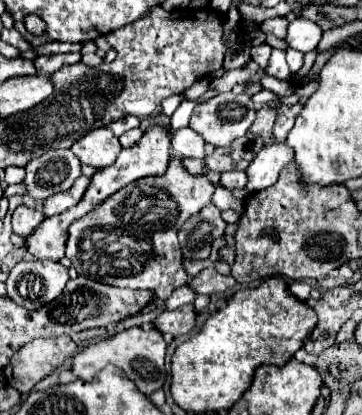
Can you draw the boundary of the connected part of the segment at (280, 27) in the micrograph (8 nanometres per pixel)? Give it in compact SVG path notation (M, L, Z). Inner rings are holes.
M270 18L258 26L264 34L274 34L276 38L284 38L286 34L286 18Z

